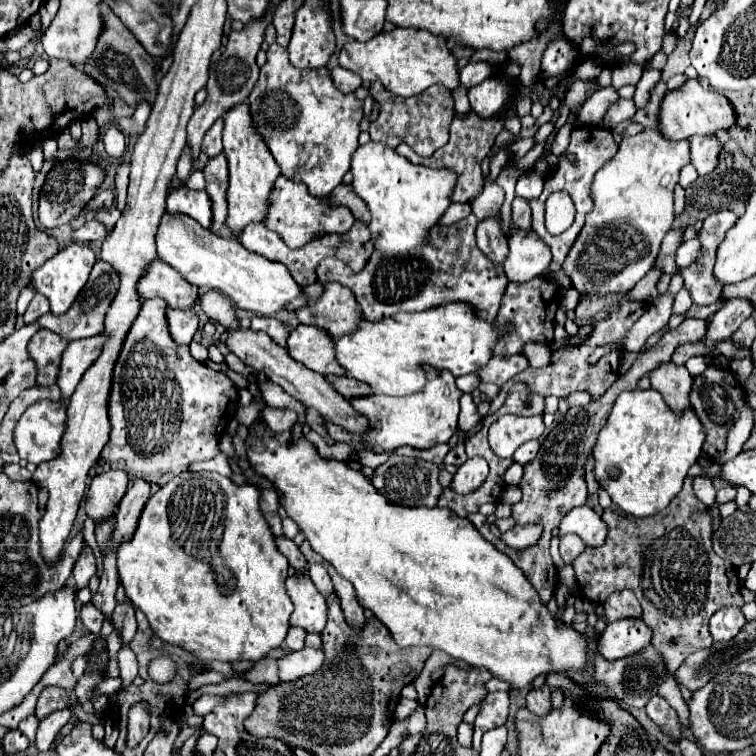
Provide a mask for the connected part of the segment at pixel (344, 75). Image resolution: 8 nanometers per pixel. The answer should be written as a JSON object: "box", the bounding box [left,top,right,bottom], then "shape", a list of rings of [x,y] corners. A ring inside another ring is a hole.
{"box":[332,66,362,94],"shape":[[[340,66],[332,70],[332,80],[334,80],[336,88],[338,88],[340,92],[344,92],[344,94],[356,92],[356,90],[360,88],[360,84],[362,84],[360,76],[356,76],[356,74],[352,74],[350,70],[344,70],[344,68],[340,68]]]}

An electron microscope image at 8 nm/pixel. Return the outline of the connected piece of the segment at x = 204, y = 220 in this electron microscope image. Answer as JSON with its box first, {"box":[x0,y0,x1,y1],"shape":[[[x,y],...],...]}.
{"box":[166,186,212,228],"shape":[[[186,186],[178,190],[170,190],[166,200],[166,212],[188,214],[204,228],[212,226],[212,200],[206,190],[194,192],[194,190],[188,190]]]}

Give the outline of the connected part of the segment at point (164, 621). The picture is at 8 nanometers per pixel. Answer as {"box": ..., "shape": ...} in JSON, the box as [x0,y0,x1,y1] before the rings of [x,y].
{"box":[116,472,294,662],"shape":[[[182,472],[180,476],[172,478],[166,486],[162,486],[154,496],[150,496],[150,500],[144,506],[144,512],[140,514],[132,540],[120,544],[116,550],[116,556],[118,556],[118,574],[120,574],[122,586],[126,588],[126,596],[132,600],[134,606],[138,606],[146,614],[148,624],[154,630],[154,634],[168,644],[176,644],[176,646],[182,646],[184,650],[194,652],[202,662],[210,662],[210,660],[222,660],[222,662],[252,660],[252,662],[256,662],[256,660],[264,658],[272,648],[278,648],[284,642],[284,636],[290,626],[288,618],[294,610],[294,606],[286,594],[286,588],[284,588],[284,580],[288,576],[288,558],[284,558],[278,552],[274,534],[268,528],[264,514],[260,512],[260,486],[254,486],[254,484],[238,486],[230,478],[220,476],[218,472],[212,472],[212,474],[210,472]]]}

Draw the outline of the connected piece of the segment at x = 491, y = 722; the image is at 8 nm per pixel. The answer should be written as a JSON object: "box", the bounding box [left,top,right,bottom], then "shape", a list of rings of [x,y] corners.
{"box":[474,692,508,752],"shape":[[[492,692],[488,694],[482,702],[480,702],[480,712],[476,716],[474,722],[474,750],[480,752],[480,744],[482,744],[482,736],[484,732],[488,732],[490,728],[502,726],[508,718],[508,692]]]}

